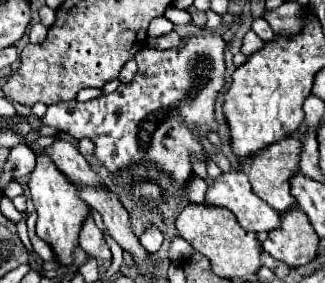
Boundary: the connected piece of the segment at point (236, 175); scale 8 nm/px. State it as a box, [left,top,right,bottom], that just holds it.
[206,171,280,231]

